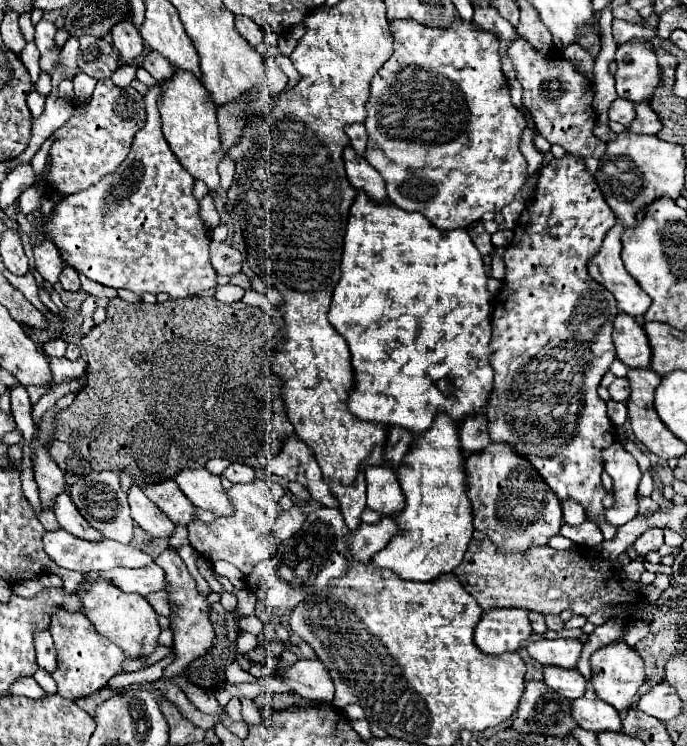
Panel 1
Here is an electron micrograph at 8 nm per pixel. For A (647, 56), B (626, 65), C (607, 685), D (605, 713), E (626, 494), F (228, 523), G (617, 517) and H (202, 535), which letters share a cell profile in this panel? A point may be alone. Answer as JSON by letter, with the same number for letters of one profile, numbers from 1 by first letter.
{"A":1,"B":1,"C":2,"D":3,"E":4,"F":5,"G":4,"H":5}

